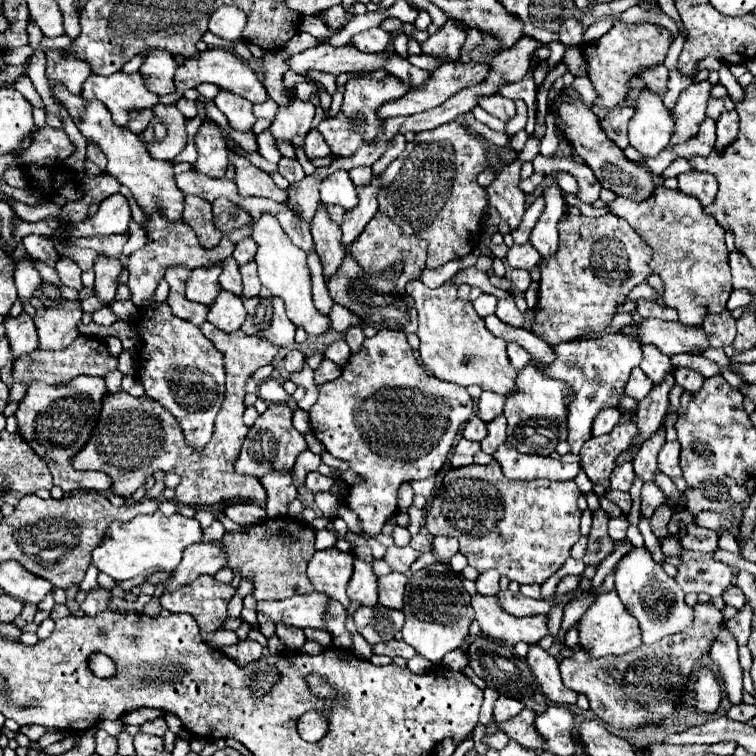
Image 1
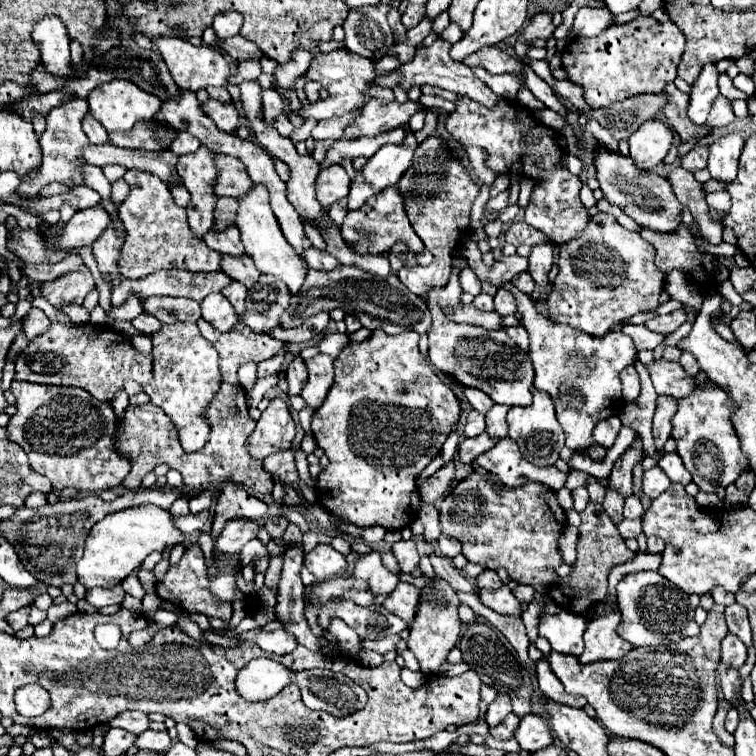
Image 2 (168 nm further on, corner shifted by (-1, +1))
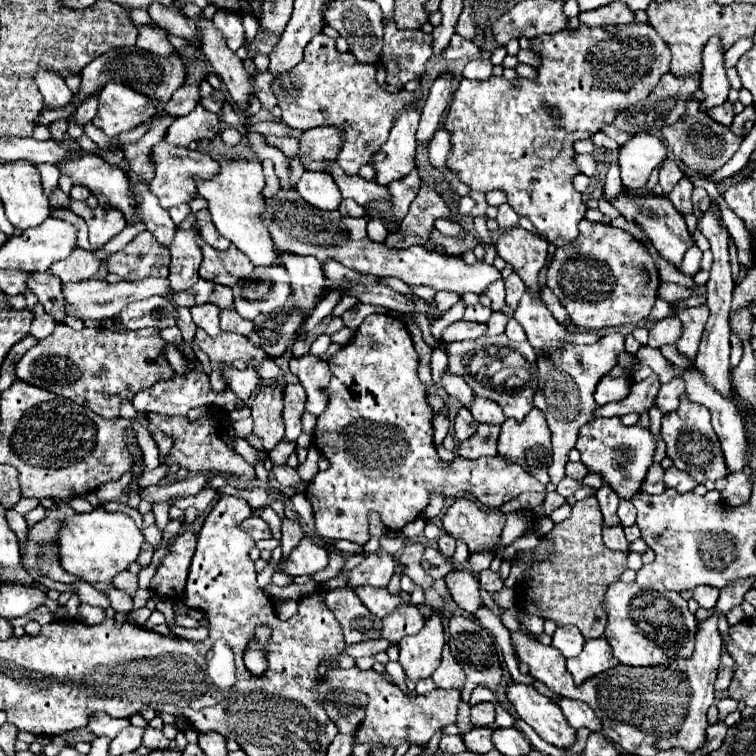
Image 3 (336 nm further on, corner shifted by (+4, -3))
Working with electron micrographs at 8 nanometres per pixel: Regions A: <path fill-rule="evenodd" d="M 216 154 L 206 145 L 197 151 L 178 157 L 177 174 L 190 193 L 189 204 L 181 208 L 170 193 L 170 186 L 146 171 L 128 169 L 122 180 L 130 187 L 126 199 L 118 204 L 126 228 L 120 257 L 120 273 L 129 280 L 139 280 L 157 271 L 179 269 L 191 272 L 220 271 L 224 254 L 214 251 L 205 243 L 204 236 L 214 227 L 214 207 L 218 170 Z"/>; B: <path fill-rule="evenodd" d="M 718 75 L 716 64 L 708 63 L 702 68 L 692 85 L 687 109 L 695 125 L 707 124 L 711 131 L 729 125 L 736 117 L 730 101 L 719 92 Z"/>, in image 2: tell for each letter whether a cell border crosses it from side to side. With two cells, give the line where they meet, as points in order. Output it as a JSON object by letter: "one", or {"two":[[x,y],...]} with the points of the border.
{"A":{"two":[[184,208],[191,230],[198,237],[203,238]]},"B":{"two":[[720,94],[712,101],[706,123]]}}

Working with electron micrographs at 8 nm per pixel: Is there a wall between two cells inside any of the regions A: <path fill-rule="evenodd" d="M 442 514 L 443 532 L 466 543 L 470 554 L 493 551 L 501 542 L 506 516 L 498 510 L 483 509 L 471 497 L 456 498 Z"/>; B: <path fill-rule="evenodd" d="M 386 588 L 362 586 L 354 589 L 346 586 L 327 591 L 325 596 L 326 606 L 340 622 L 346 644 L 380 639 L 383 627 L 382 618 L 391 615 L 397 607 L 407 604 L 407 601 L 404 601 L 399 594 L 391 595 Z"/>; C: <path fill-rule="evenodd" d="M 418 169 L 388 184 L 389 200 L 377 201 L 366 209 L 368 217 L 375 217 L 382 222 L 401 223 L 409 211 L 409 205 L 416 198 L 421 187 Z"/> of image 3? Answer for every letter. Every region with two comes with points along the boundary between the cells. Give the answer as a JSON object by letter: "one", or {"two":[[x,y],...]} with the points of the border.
{"A":"one","B":{"two":[[354,589],[355,595],[360,601],[373,614],[381,618]]},"C":"one"}

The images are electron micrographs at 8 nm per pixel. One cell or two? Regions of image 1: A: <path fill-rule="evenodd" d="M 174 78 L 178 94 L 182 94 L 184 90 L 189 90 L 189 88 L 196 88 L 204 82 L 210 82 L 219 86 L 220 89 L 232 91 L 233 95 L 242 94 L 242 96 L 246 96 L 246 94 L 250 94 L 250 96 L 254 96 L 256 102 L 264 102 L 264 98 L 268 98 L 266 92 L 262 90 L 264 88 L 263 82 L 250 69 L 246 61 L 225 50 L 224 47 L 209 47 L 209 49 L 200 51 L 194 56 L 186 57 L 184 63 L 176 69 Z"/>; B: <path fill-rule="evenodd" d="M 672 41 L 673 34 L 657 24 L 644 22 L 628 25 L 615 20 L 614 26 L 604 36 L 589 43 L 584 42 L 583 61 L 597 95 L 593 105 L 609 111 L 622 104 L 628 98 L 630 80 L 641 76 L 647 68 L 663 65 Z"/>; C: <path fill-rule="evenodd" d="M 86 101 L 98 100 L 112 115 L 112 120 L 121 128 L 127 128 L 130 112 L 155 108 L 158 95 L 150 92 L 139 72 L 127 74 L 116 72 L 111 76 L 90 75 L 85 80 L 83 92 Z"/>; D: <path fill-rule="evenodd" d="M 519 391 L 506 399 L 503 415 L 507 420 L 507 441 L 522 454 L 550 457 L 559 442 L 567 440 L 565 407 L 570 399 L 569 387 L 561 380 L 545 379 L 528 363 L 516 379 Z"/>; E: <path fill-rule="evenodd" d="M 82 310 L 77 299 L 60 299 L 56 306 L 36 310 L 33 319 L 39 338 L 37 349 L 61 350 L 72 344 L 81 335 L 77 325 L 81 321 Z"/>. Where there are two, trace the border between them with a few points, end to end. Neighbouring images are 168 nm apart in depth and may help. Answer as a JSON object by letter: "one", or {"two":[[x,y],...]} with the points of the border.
{"A":"one","B":"one","C":"one","D":"one","E":"one"}

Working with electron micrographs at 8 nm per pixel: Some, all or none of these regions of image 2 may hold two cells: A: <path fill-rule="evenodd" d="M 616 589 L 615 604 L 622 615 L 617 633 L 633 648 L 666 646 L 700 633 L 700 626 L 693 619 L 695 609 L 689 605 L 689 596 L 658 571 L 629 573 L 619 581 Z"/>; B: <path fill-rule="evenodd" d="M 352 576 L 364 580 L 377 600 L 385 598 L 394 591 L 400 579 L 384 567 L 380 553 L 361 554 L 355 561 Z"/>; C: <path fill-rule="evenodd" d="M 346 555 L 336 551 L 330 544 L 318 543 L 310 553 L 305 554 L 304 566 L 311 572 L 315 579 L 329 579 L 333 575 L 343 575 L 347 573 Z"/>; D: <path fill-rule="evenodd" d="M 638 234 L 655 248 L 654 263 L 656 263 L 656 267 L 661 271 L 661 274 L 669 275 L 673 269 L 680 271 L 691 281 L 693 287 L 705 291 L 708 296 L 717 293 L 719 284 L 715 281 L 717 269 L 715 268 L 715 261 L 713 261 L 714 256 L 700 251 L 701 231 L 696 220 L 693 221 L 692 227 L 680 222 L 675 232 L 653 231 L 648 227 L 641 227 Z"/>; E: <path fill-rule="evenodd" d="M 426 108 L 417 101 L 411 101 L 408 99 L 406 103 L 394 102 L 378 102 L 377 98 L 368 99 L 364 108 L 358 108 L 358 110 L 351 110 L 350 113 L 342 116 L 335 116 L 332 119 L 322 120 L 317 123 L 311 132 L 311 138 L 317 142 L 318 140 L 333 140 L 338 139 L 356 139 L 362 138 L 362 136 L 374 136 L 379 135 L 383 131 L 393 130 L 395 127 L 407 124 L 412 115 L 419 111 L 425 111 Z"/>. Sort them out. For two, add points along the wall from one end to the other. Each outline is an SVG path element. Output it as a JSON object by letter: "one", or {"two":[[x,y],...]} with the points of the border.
{"A":"one","B":"one","C":"one","D":"one","E":{"two":[[362,108],[353,119],[353,122],[344,129],[344,137]]}}

